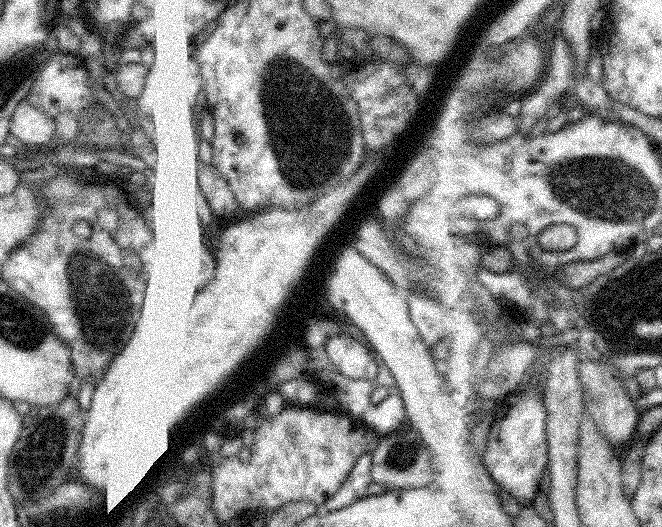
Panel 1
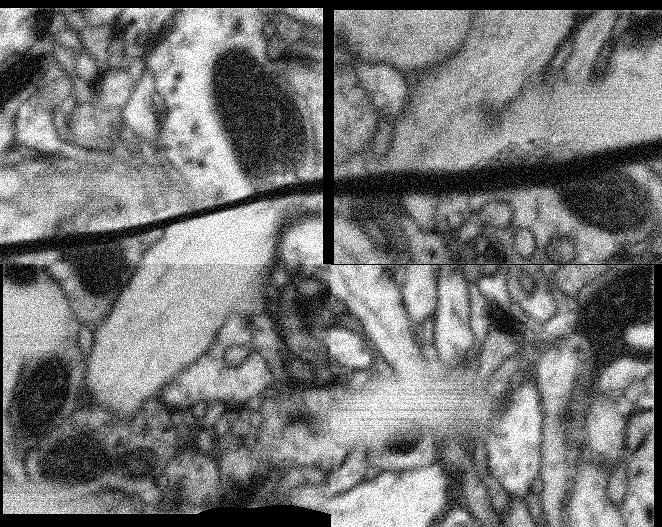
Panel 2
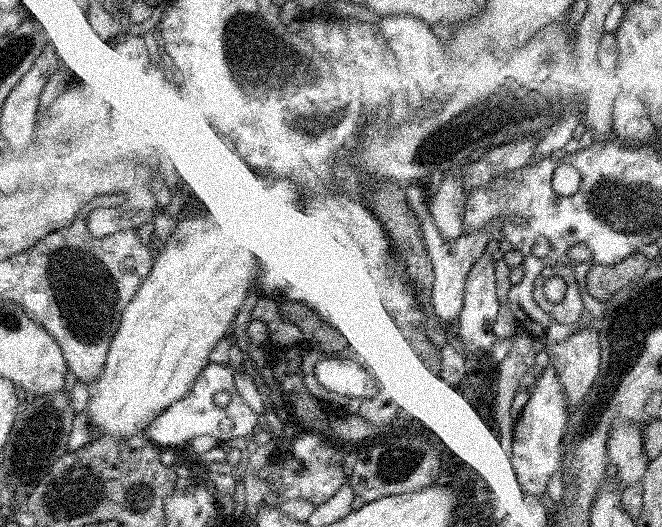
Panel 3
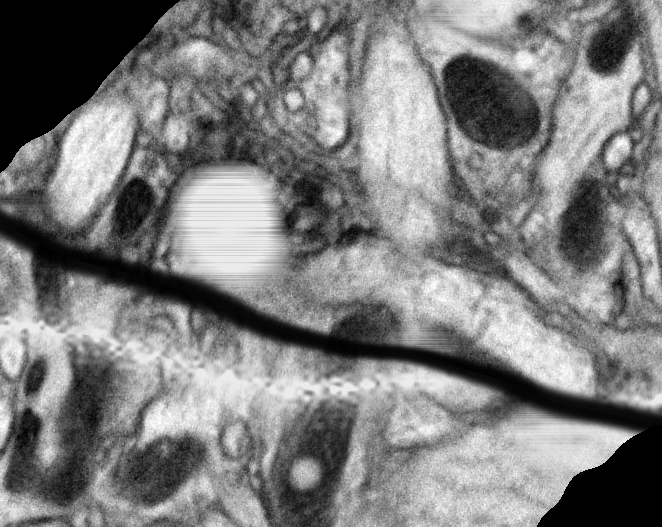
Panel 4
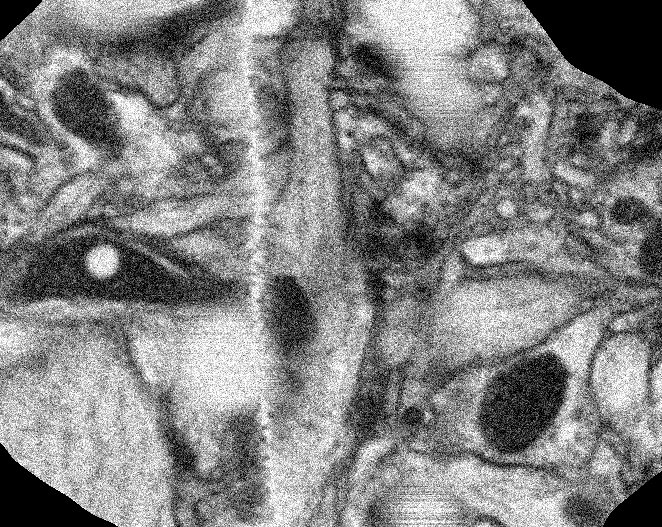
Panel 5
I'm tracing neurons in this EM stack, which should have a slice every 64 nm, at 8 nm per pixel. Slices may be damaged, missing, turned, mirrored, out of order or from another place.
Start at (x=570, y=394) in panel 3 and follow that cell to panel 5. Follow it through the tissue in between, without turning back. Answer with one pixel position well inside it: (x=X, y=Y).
(x=215, y=50)

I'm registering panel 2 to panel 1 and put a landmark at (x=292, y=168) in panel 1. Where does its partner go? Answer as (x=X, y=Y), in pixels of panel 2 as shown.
(x=248, y=161)

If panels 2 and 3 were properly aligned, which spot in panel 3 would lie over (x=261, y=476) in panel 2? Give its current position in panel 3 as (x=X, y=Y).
(x=251, y=511)

